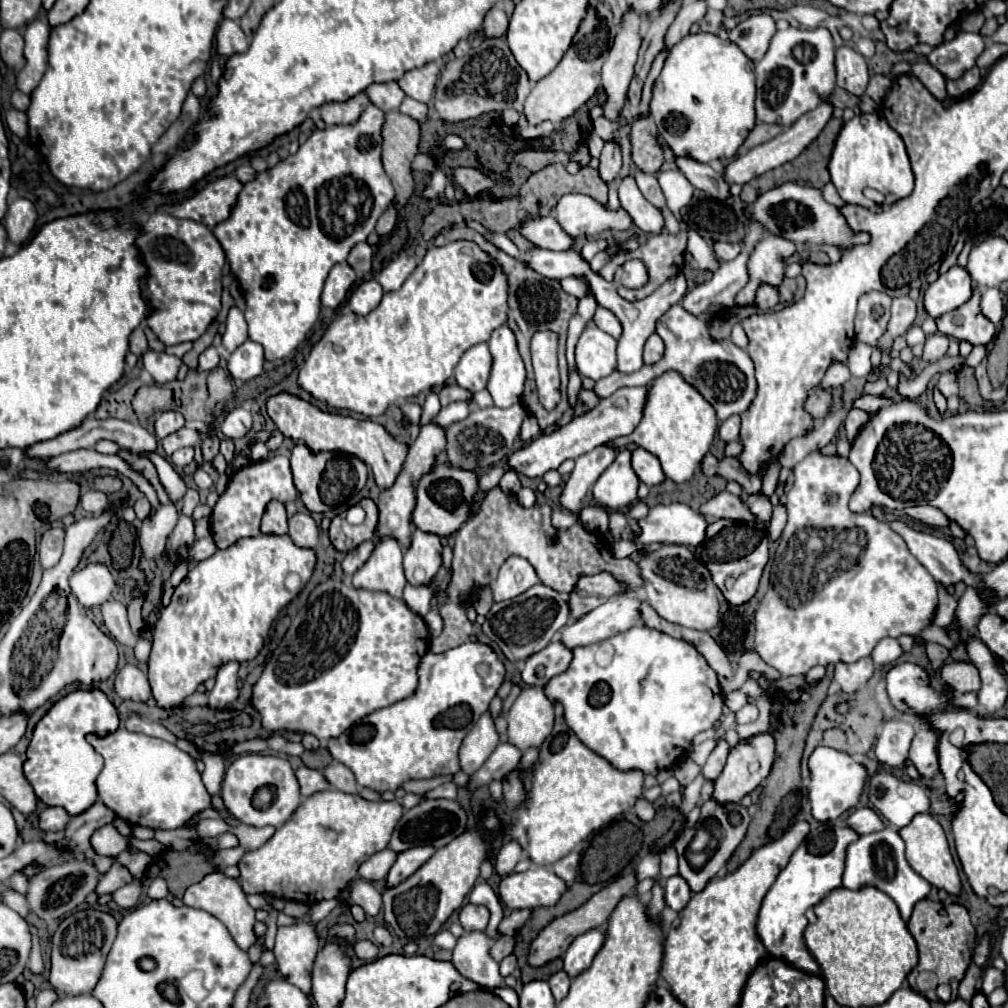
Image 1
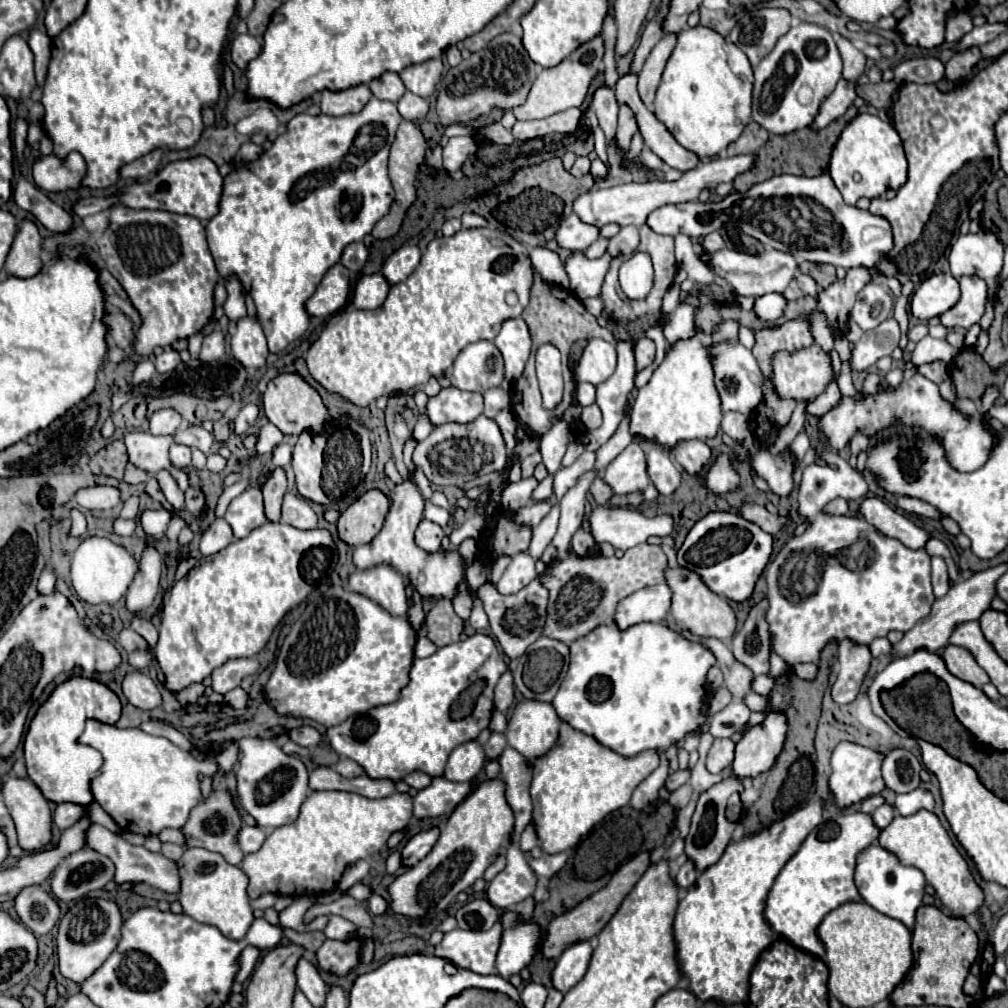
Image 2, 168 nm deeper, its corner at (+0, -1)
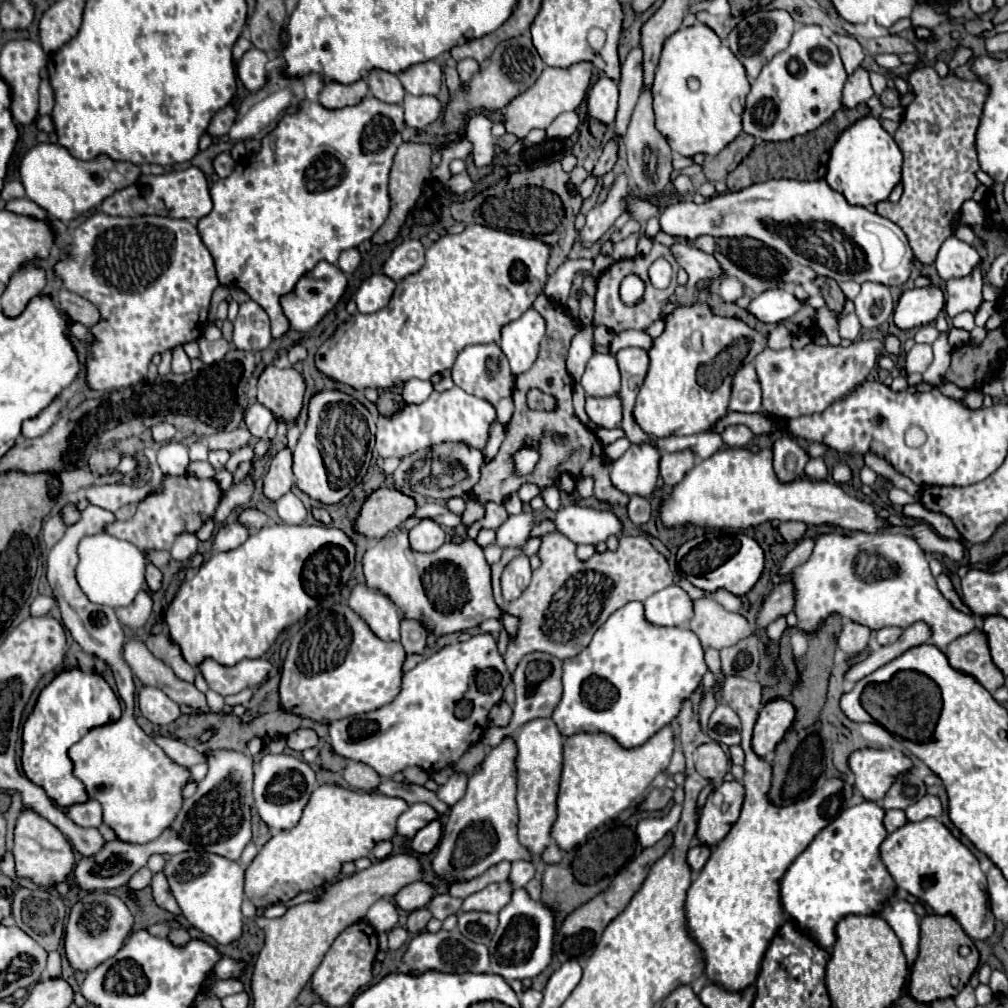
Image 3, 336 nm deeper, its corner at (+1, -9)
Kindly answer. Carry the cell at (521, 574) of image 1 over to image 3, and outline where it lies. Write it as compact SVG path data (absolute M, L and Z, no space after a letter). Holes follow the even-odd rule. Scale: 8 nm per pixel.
M528 556L514 558L502 572L502 594L506 602L516 600L524 588L530 584L532 568L528 564Z

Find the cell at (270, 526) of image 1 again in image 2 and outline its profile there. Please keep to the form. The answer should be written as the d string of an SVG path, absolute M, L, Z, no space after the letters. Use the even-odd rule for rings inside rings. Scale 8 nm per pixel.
M281 468L271 470L271 476L263 488L263 498L265 498L265 516L271 522L279 522L281 518L281 504L283 496L287 492L287 478Z

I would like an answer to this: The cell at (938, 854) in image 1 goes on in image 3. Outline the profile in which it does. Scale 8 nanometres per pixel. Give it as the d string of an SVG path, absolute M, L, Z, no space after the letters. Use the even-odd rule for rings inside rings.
M936 818L908 822L882 842L880 854L900 890L916 896L936 914L952 914L972 940L986 940L992 936L994 916L990 912L986 876L972 850L964 846L942 822Z

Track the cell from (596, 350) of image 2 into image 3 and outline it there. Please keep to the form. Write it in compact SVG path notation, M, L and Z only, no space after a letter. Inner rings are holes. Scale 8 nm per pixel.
M594 354L588 360L586 372L580 380L586 396L606 398L620 392L620 372L616 358L610 354Z

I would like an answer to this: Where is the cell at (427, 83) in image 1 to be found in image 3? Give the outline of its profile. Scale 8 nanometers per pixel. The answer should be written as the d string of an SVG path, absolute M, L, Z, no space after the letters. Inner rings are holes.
M436 60L414 64L398 74L402 86L410 94L432 94L436 96L442 84L442 68Z

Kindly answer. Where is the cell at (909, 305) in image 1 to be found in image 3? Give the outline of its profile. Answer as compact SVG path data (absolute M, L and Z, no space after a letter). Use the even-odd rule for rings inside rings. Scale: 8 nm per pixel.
M856 340L850 346L818 346L806 344L804 348L766 348L756 360L758 380L762 384L762 408L768 414L798 418L804 414L822 412L832 402L844 398L858 384L866 380L874 368L878 356L882 354L882 340Z

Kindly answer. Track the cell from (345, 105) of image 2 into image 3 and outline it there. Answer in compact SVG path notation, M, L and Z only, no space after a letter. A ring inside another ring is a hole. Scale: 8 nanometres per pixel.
M356 80L352 84L326 82L320 92L320 104L324 104L326 108L344 108L358 104L364 96L368 96L366 80Z

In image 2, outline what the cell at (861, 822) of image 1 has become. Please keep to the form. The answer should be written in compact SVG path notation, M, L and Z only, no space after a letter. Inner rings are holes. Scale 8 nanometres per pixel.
M883 804L883 806L879 806L879 808L875 808L875 810L871 812L871 818L873 818L873 824L875 824L879 830L883 830L883 828L893 820L893 808L891 808L889 804Z

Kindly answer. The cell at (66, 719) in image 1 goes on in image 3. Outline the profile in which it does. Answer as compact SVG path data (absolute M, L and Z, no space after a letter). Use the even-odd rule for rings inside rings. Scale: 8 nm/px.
M80 668L62 670L40 692L36 706L22 728L22 768L24 774L44 788L44 792L60 806L68 808L78 802L86 802L88 794L80 778L74 776L74 764L68 756L72 744L76 744L88 730L104 726L120 718L120 700L108 686L108 682L92 672L86 674Z

